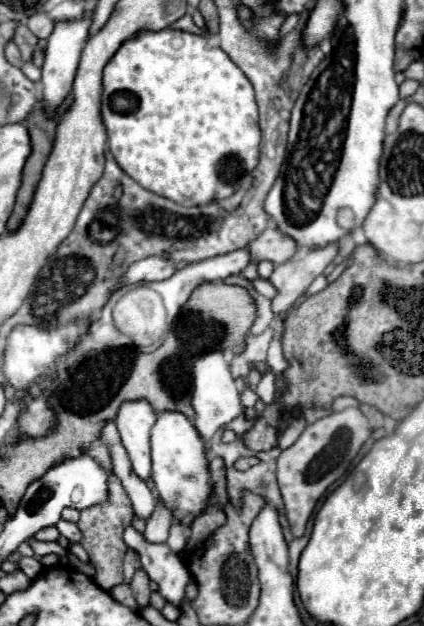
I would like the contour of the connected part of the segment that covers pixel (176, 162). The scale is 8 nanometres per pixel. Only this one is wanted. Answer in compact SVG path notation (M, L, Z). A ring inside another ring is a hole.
M159 30L159 32L139 32L137 38L127 40L117 54L111 58L111 62L105 66L103 72L103 106L101 106L103 122L107 128L107 144L111 154L115 156L117 164L143 188L165 196L177 204L185 206L197 206L197 204L209 204L213 200L225 200L225 196L231 196L239 188L239 180L249 174L259 160L259 144L261 144L261 130L259 130L259 114L257 114L257 102L253 94L253 86L247 80L247 76L229 60L229 56L207 42L205 36L189 34L189 32L177 32L177 30Z

